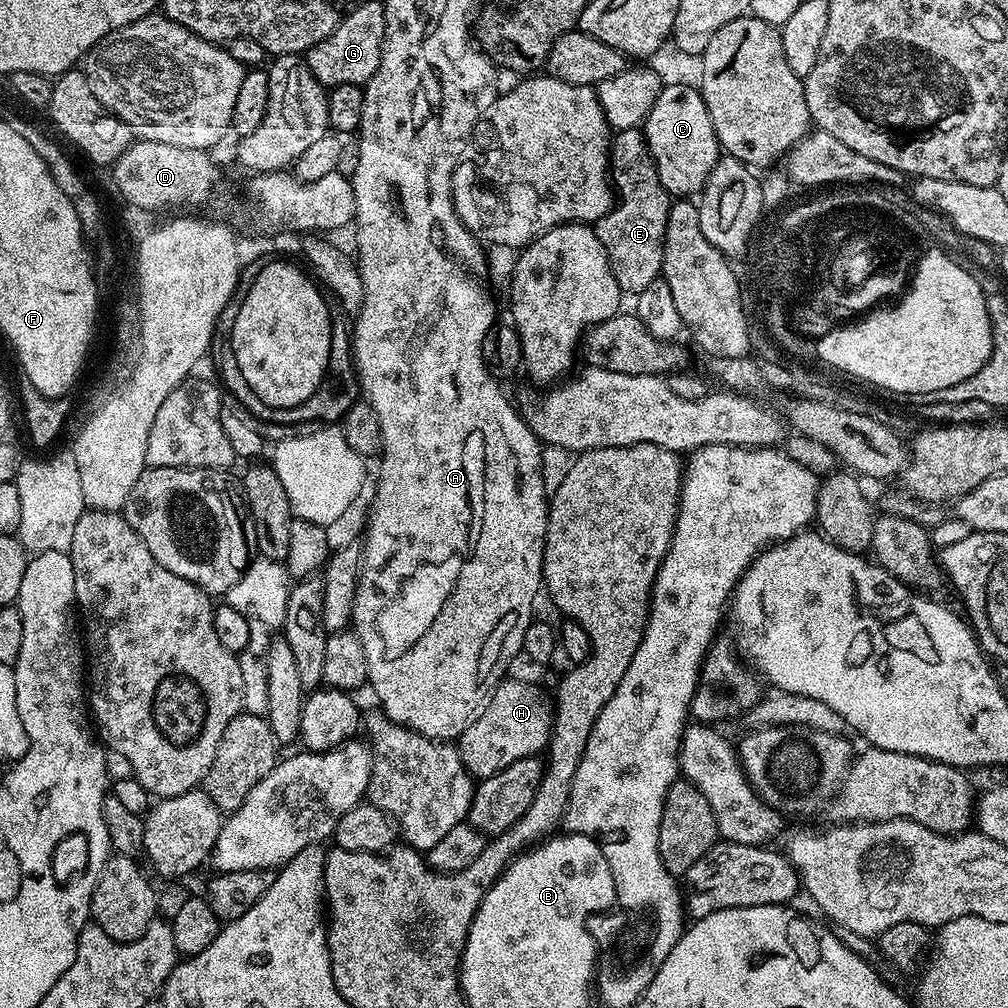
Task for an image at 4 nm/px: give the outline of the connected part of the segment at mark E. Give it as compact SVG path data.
M639 127L619 129L611 137L608 150L610 180L614 185L612 209L594 227L608 255L614 278L621 293L646 290L664 267L664 234L672 200L658 178L654 158Z

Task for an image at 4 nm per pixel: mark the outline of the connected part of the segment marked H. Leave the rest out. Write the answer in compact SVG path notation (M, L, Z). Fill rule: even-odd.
M511 678L501 680L500 685L492 691L492 697L488 699L479 716L459 738L458 747L464 768L474 778L483 778L506 770L510 762L518 762L527 756L543 753L548 747L548 739L552 737L553 723L554 708L549 697L547 700L534 685L527 684L524 680L511 680Z

